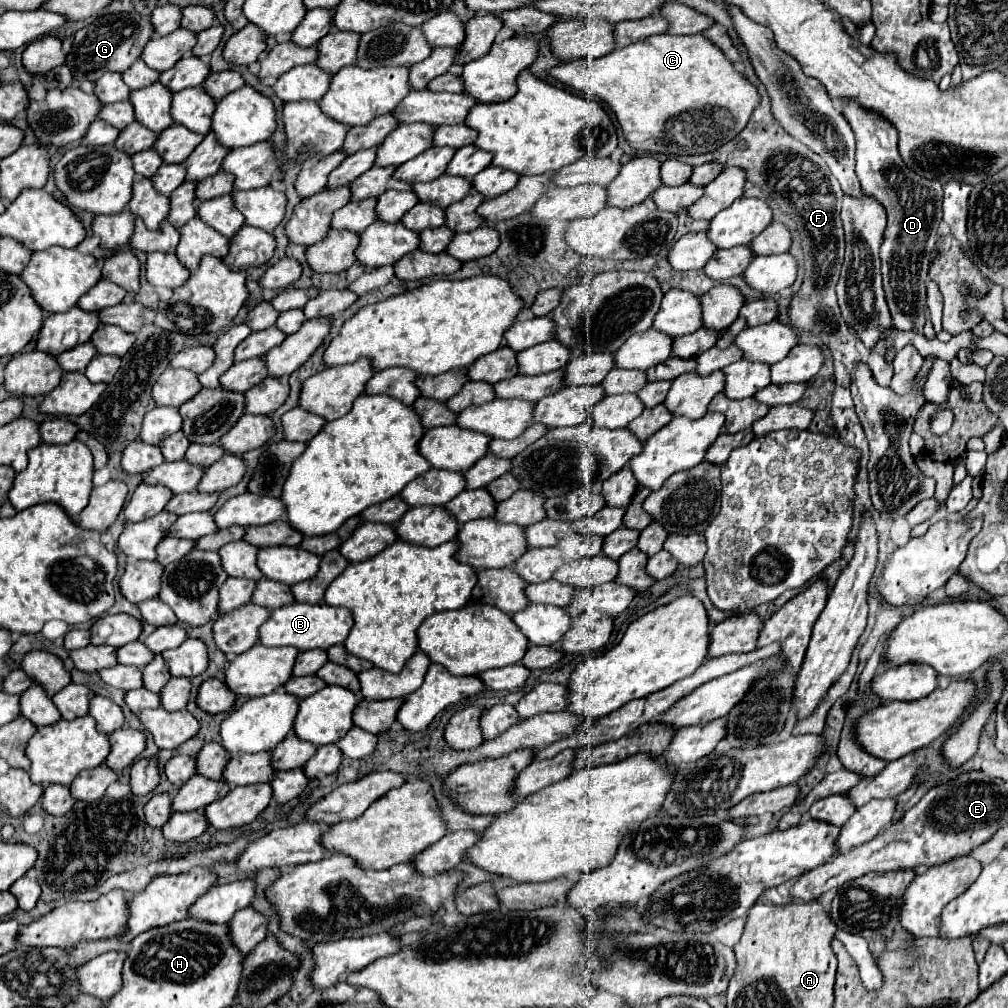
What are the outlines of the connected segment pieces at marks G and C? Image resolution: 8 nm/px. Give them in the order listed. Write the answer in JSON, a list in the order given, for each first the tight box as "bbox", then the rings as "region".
[{"bbox":[66,12,154,82],"region":[[[118,12],[104,14],[96,18],[92,24],[84,26],[76,32],[74,46],[66,58],[76,80],[92,80],[96,82],[106,72],[124,72],[128,70],[136,58],[140,58],[146,42],[152,38],[154,26],[150,18],[144,18],[138,12]]]},{"bbox":[550,34,760,156],"region":[[[658,34],[596,60],[570,60],[550,74],[586,98],[598,98],[618,116],[634,150],[668,156],[714,152],[736,138],[760,102],[760,94],[706,36]]]}]

